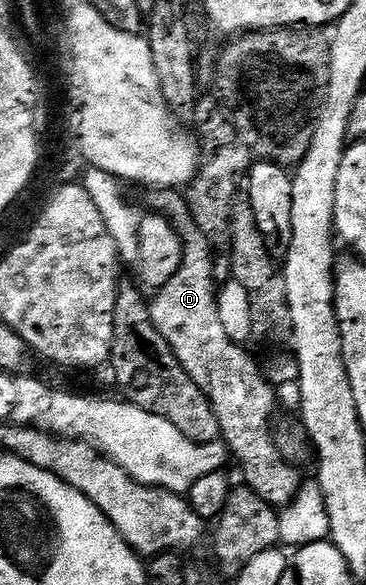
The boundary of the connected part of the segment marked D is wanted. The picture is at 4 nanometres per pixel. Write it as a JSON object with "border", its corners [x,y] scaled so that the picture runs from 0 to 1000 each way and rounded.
{"border":[[[415,323],[402,328],[404,347],[418,362],[445,364],[467,374],[475,391],[486,398],[503,421],[503,451],[492,456],[448,491],[423,499],[426,513],[415,511],[410,523],[415,545],[432,566],[454,579],[473,598],[475,610],[495,619],[500,631],[527,648],[530,656],[552,665],[552,672],[574,685],[585,706],[596,713],[601,742],[609,756],[620,757],[623,769],[656,790],[667,803],[664,824],[694,843],[705,843],[740,867],[773,870],[795,860],[801,850],[820,841],[825,817],[809,798],[765,786],[768,766],[760,750],[743,745],[743,708],[754,703],[757,663],[721,634],[699,622],[699,614],[658,588],[645,586],[617,569],[607,557],[607,542],[596,538],[596,482],[590,484],[590,450],[579,444],[582,415],[568,410],[563,398],[541,391],[541,378],[530,378],[530,364],[519,364],[511,338],[481,323]]]}

